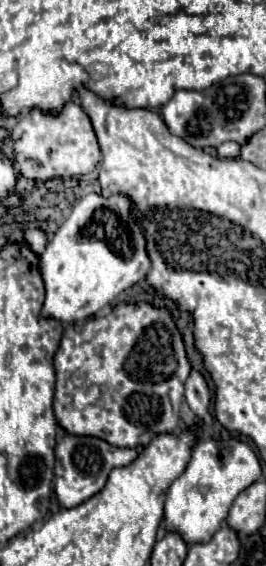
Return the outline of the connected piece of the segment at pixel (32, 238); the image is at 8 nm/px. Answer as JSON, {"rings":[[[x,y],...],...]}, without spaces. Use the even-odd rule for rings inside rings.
{"rings":[[[28,229],[28,231],[24,233],[24,237],[26,237],[26,245],[28,245],[36,255],[40,255],[40,253],[44,251],[46,235],[44,235],[40,229]]]}

